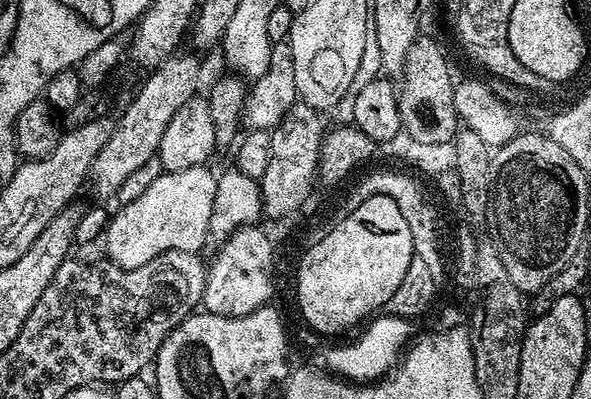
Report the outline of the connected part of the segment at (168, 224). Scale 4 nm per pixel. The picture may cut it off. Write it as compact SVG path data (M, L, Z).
M207 166L195 167L194 169L182 169L181 171L165 171L138 197L138 201L130 201L119 208L120 212L113 214L109 218L106 228L108 237L107 258L115 266L121 269L146 265L154 261L167 251L182 249L183 251L194 251L197 253L205 250L204 242L208 236L208 226L210 225L210 213L214 209L214 193L216 192L217 176L208 172Z

